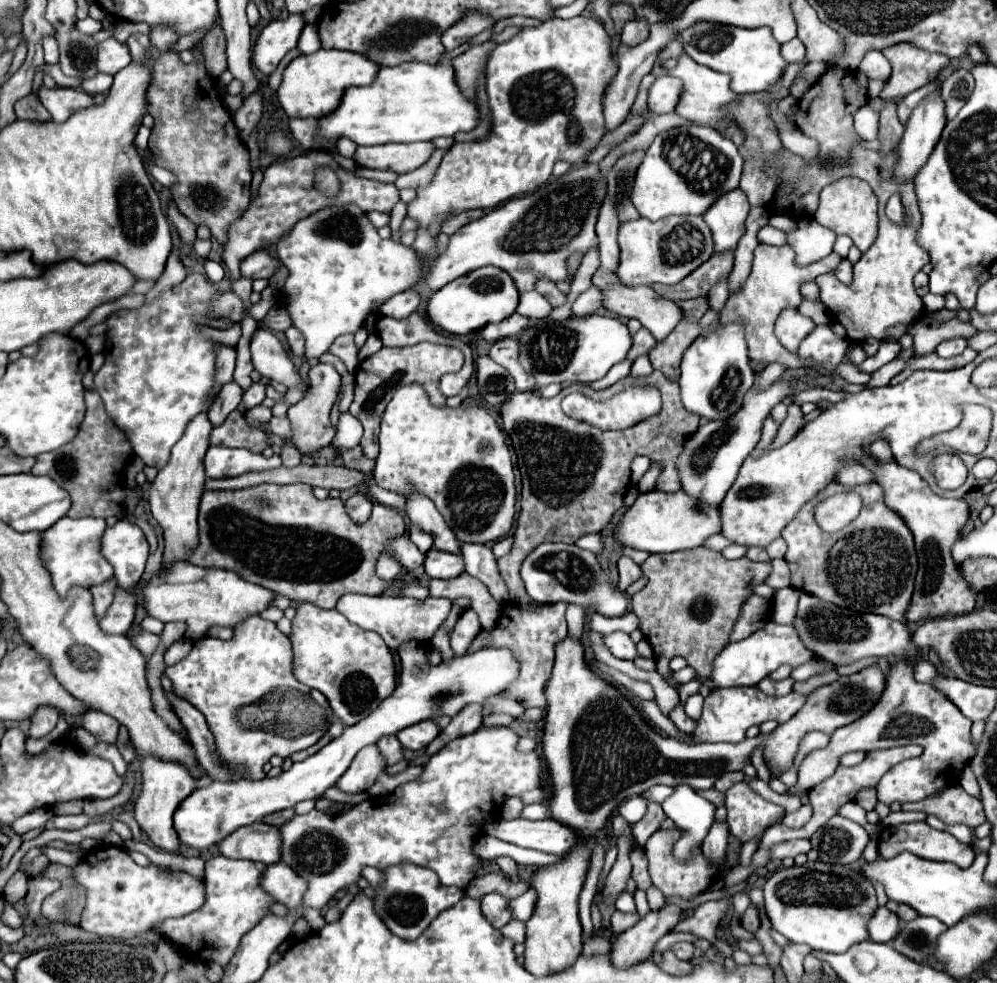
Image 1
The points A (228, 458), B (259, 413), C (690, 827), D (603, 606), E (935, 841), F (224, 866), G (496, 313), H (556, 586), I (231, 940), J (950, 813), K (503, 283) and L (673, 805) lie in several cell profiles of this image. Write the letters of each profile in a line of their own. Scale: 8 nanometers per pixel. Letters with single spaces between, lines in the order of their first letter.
A
B
C L
D H
E
F I
G K
J

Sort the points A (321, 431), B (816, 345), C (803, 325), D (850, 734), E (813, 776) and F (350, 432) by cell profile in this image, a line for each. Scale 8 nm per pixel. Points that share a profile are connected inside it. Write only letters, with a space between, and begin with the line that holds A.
A
B
C
D E
F

